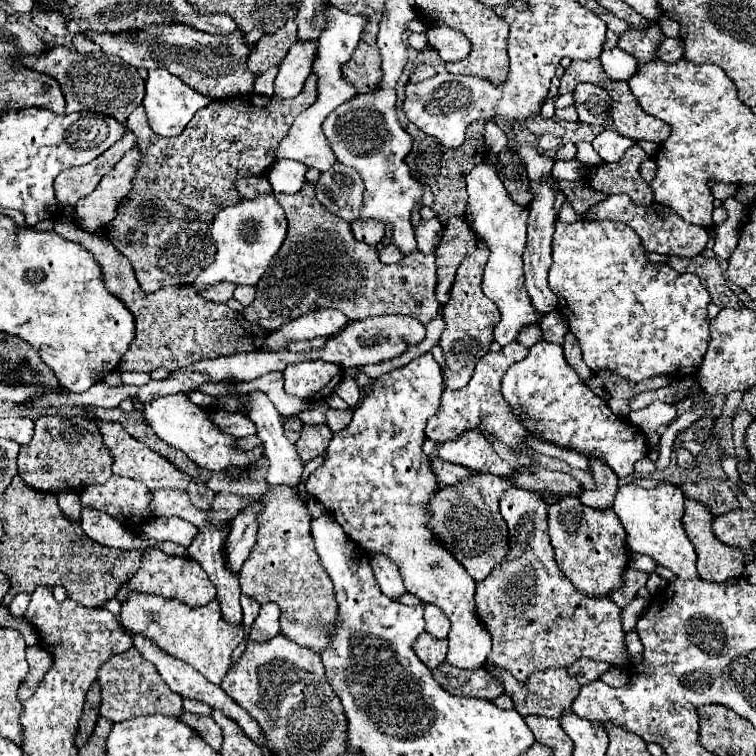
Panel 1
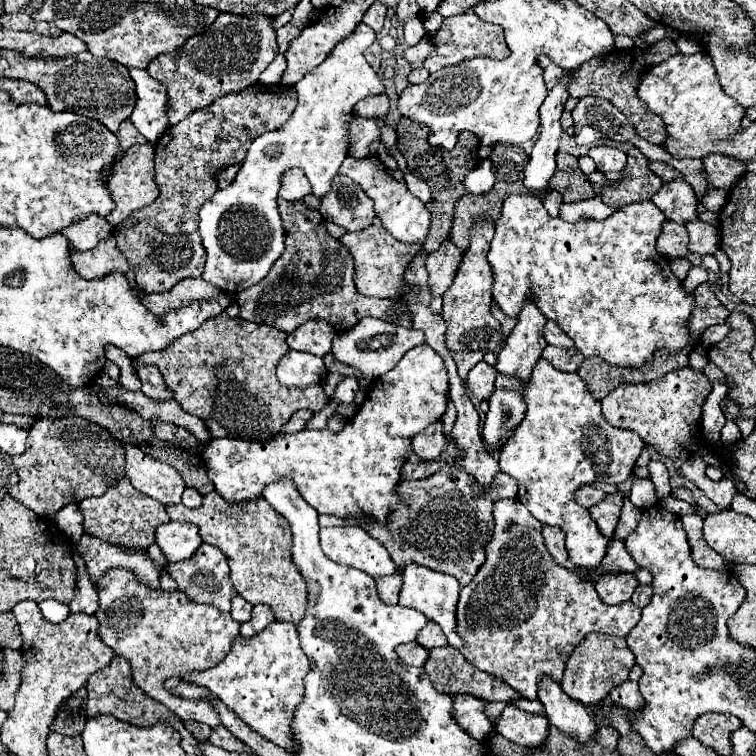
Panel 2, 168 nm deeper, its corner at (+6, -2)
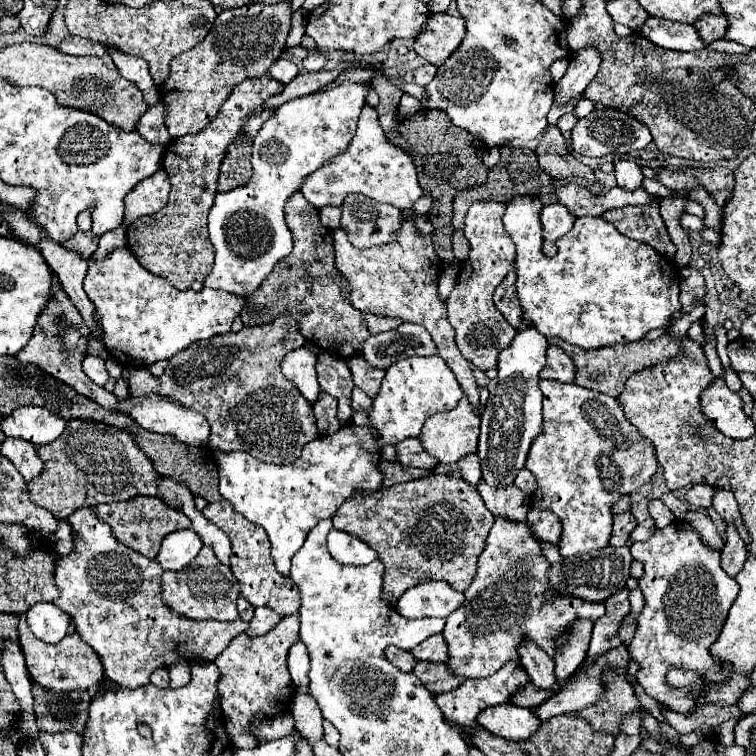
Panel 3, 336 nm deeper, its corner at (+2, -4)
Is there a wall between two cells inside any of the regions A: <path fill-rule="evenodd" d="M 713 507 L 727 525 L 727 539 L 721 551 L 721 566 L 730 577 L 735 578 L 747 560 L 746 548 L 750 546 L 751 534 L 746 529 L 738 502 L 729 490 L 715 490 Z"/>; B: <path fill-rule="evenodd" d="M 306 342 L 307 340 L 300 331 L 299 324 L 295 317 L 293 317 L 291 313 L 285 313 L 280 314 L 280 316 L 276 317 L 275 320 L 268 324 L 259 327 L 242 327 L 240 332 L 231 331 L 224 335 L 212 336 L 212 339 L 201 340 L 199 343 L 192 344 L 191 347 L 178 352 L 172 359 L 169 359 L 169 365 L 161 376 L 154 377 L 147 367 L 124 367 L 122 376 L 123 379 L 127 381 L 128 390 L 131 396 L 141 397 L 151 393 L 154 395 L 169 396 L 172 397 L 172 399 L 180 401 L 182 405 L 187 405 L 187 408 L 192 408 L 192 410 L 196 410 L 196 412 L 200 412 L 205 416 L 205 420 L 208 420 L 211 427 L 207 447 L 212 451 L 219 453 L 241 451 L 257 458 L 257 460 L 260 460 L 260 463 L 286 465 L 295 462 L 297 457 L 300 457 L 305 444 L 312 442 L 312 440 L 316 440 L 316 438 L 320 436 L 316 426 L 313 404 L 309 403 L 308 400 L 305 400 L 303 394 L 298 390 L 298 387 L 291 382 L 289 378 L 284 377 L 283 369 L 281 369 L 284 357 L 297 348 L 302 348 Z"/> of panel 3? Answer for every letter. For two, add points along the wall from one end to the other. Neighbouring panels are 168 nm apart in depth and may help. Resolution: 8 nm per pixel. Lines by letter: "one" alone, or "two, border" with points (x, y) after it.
A: two, border (727, 525), (735, 531), (746, 547)
B: one

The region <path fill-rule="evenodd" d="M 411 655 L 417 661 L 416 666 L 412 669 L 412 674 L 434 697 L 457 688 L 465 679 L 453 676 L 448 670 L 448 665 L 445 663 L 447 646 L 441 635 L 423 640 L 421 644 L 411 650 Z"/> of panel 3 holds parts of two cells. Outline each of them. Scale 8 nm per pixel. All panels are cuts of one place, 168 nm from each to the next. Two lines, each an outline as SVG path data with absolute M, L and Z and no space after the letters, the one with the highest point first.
M435 635L423 640L411 650L411 655L416 658L416 661L425 663L439 664L447 661L447 646L444 637Z
M417 661L416 666L412 669L412 674L434 697L437 694L450 692L453 688L457 688L465 679L453 676L446 663L431 664Z

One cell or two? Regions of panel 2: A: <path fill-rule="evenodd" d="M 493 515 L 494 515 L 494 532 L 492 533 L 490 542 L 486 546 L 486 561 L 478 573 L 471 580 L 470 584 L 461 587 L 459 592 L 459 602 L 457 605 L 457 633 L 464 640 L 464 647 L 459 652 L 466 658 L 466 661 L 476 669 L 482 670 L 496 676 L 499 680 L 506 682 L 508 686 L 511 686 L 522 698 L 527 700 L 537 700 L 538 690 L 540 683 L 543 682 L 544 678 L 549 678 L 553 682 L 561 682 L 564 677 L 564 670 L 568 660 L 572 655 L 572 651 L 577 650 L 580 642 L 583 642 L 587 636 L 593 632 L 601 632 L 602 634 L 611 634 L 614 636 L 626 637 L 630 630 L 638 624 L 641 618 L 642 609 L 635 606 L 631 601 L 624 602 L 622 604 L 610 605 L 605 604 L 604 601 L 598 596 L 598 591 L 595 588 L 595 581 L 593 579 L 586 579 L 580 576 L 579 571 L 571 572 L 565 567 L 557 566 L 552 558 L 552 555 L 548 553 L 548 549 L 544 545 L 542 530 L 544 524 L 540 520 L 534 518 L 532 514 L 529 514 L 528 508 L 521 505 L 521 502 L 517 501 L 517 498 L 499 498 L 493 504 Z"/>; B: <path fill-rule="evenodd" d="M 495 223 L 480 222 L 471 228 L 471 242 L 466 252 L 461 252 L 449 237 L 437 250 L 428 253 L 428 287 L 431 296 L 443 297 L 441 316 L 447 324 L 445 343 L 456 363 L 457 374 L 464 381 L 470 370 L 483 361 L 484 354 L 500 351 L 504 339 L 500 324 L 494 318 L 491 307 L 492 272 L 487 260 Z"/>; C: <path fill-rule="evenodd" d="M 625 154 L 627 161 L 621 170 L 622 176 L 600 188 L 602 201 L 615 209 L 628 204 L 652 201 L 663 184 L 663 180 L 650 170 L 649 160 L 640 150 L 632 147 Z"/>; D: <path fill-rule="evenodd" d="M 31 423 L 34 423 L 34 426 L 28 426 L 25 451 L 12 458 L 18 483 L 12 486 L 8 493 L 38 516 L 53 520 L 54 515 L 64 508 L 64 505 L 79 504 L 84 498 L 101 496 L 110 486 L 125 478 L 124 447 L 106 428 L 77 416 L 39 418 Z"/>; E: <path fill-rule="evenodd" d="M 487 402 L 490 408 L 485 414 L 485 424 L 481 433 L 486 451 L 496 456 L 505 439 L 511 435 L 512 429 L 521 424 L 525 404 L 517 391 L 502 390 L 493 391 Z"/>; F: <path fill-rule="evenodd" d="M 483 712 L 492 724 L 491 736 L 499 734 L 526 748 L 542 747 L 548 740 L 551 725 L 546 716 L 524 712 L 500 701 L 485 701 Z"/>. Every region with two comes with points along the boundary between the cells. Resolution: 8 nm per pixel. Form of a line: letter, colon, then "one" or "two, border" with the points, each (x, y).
A: one
B: two, border (463, 252), (453, 279), (443, 296)
C: one
D: one
E: one
F: two, border (507, 705), (496, 720), (496, 731), (498, 733)

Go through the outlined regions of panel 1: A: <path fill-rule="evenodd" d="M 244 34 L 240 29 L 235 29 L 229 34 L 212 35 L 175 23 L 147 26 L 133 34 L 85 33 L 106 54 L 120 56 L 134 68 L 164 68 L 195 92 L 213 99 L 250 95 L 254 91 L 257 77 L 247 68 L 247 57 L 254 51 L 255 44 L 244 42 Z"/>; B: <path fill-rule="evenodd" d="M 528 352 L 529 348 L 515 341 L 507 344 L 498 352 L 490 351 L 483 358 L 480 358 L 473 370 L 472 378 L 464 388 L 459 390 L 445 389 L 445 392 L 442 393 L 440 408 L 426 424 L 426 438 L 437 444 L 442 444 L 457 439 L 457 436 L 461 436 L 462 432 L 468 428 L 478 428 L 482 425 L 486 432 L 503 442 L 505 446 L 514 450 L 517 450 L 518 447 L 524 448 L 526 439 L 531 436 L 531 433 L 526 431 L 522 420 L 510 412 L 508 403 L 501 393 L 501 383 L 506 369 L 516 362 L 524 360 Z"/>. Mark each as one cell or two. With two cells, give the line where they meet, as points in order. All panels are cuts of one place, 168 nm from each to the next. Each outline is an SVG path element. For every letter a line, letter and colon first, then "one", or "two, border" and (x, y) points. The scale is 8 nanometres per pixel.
A: one
B: one

